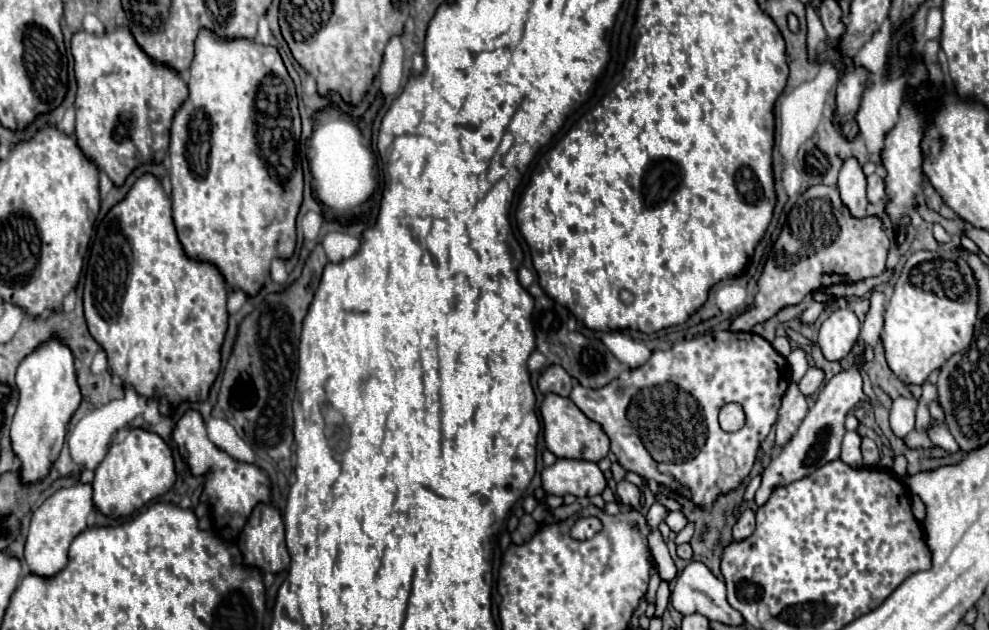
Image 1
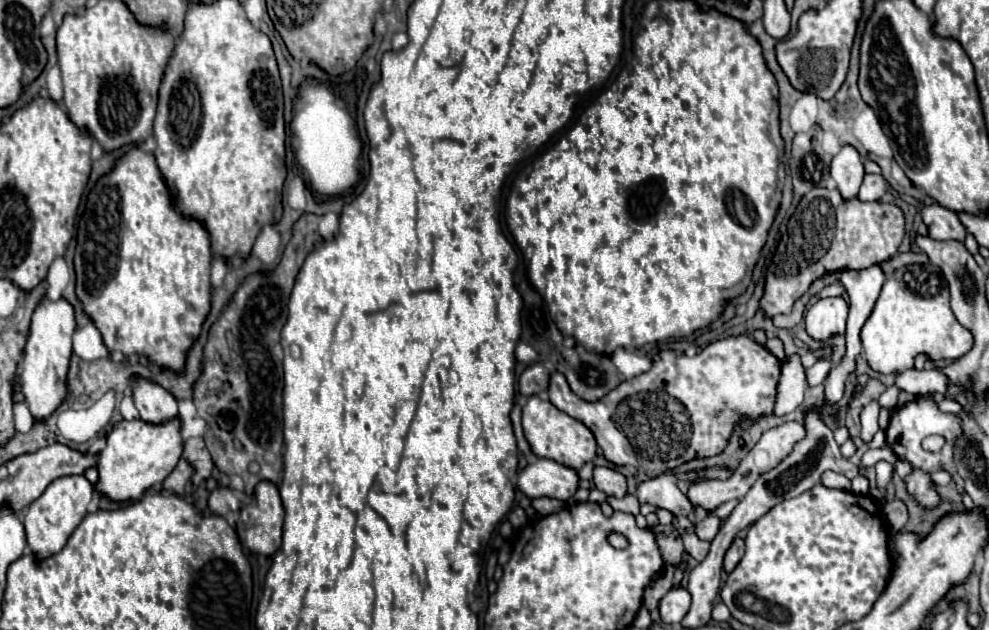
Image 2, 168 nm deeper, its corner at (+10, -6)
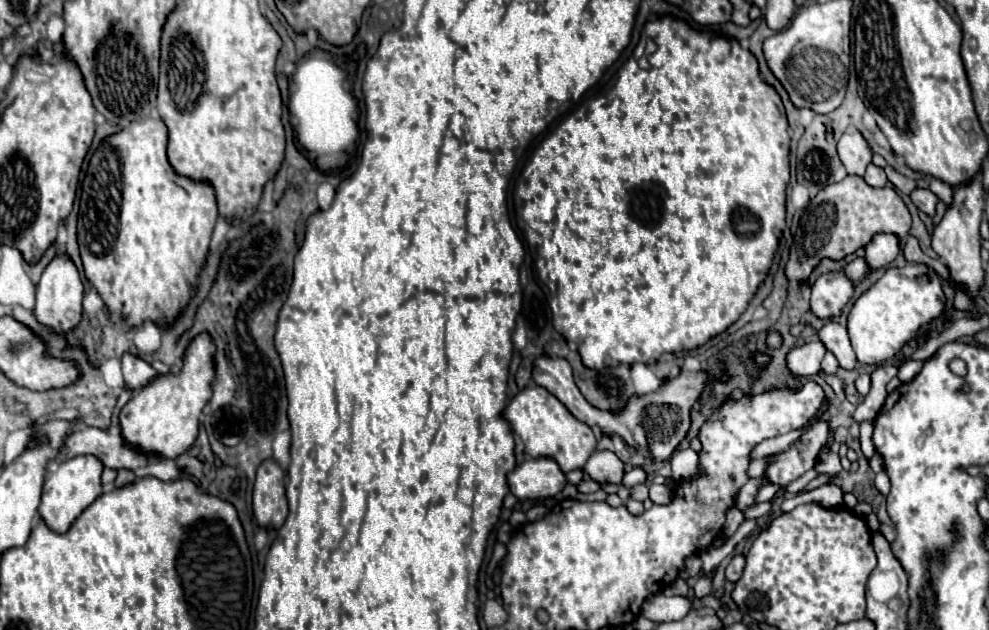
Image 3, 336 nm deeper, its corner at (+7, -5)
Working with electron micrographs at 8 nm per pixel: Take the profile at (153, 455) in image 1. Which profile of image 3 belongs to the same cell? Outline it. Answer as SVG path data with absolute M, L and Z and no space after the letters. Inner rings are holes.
M201 334L193 340L187 350L183 368L179 374L157 376L145 388L137 390L133 398L125 404L119 416L121 436L127 446L133 446L141 454L159 456L163 460L175 460L181 456L197 438L199 416L207 400L211 398L213 372L213 342L209 336Z

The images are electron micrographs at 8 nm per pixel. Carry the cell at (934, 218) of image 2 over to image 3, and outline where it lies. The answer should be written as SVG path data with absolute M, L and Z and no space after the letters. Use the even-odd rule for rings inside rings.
M917 188L917 190L911 192L911 200L913 200L913 204L915 204L921 212L925 212L929 218L935 216L939 198L937 198L931 190L921 190L921 188Z

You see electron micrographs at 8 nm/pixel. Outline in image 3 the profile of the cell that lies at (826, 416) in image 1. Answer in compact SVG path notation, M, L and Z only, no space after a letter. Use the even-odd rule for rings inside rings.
M889 234L873 236L873 240L865 246L867 270L875 272L875 270L881 270L881 268L889 266L895 260L897 254L899 254L897 236L889 236Z

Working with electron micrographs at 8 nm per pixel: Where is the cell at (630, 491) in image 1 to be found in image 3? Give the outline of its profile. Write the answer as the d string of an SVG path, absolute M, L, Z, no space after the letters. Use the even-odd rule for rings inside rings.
M593 452L587 460L583 470L597 482L597 484L621 484L623 480L623 462L613 452Z

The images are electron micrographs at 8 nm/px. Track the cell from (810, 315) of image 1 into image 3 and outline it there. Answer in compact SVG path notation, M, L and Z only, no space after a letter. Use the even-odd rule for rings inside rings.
M855 258L853 262L849 262L845 266L845 276L853 282L853 286L857 288L861 284L861 280L865 278L865 272L867 272L867 266L865 266L865 260L863 258Z

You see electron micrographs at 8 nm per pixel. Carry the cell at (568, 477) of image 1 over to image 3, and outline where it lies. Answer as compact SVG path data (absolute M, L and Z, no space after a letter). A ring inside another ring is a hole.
M529 458L509 474L509 488L519 498L545 498L563 492L567 476L549 458Z

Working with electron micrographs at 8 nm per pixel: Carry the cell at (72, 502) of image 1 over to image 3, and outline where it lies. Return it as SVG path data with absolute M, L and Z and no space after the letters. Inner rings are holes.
M75 456L63 464L57 464L43 484L43 496L37 510L41 522L45 522L45 526L53 532L65 534L77 516L81 516L81 512L101 494L101 472L103 466L95 456Z

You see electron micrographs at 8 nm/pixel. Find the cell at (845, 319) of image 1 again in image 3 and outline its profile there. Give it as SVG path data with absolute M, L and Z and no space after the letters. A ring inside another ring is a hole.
M843 272L823 274L811 288L811 312L821 320L839 318L851 296L853 286Z

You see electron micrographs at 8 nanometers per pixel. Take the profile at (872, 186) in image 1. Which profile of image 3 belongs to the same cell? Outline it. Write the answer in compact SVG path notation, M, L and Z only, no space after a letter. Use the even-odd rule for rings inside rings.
M869 164L869 168L867 168L867 172L865 172L865 182L869 184L869 186L873 186L873 188L883 188L885 184L887 184L887 176L885 176L885 172L883 172L883 168L877 168L877 166L873 166L873 164Z

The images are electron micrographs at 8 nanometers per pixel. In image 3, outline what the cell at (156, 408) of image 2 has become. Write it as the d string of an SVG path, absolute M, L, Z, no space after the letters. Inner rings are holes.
M125 354L121 360L123 366L123 376L125 376L125 384L129 390L141 390L145 388L153 378L157 378L157 370L147 364L145 360Z

